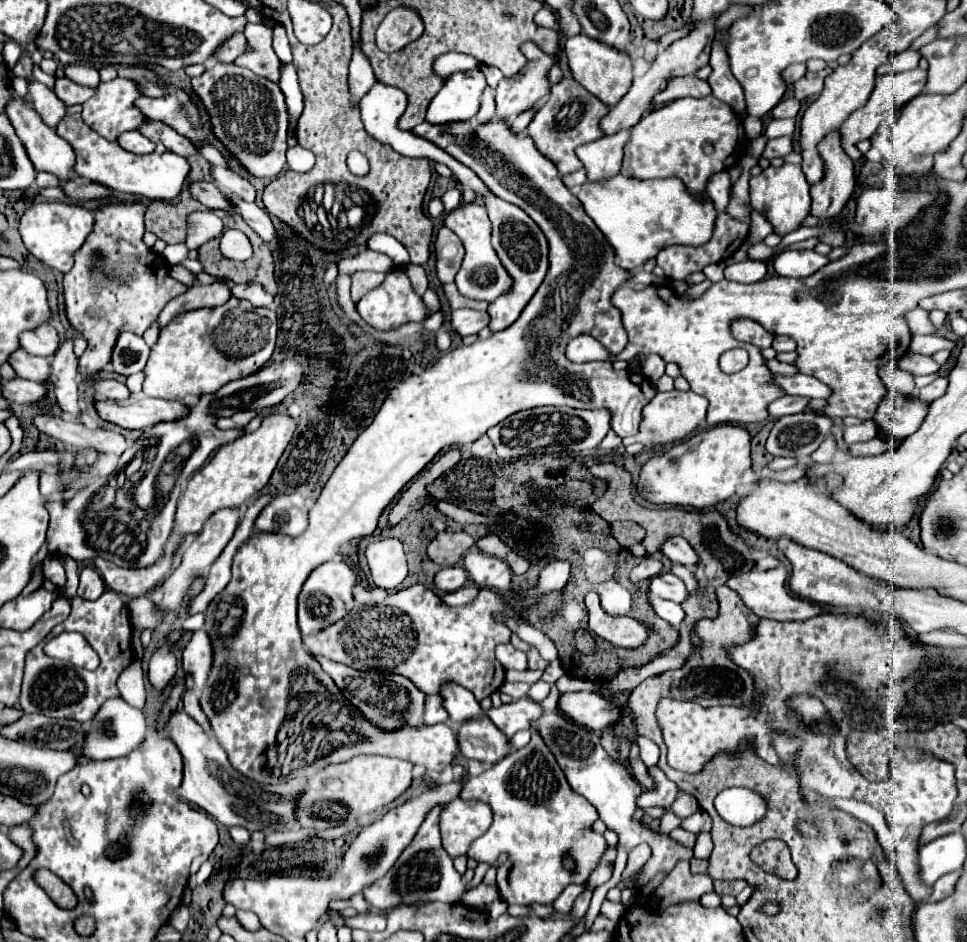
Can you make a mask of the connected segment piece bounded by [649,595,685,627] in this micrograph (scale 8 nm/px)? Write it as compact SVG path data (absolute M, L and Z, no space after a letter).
M649 595L649 603L653 605L655 613L661 619L665 619L667 623L671 623L673 627L679 627L681 625L681 621L685 617L685 611L681 609L681 605L671 603L671 601L665 601L665 599L659 599L659 597L653 597L653 595Z

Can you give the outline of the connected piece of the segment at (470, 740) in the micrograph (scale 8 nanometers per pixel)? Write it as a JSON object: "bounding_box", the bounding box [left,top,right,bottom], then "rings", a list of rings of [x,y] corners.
{"bounding_box":[459,717,509,763],"rings":[[[487,717],[473,719],[459,729],[459,749],[467,759],[497,763],[509,755],[509,737],[503,735]]]}

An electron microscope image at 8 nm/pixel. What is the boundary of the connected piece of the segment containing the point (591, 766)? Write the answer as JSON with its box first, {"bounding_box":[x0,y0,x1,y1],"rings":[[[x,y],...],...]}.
{"bounding_box":[533,711,693,887],"rings":[[[557,711],[543,713],[541,719],[533,721],[533,727],[541,735],[541,739],[545,739],[545,745],[549,747],[549,751],[555,755],[571,789],[575,793],[583,795],[599,811],[599,817],[607,823],[607,827],[619,835],[619,843],[627,849],[631,849],[643,841],[649,843],[653,855],[647,861],[647,865],[641,869],[641,873],[637,875],[639,887],[645,885],[649,881],[649,877],[655,877],[659,871],[671,871],[679,859],[693,857],[691,849],[683,847],[681,843],[673,841],[671,837],[663,837],[663,835],[647,829],[641,821],[633,821],[633,813],[637,809],[635,799],[641,795],[641,785],[633,779],[631,771],[621,765],[621,761],[613,761],[605,753],[605,749],[599,743],[599,737],[593,731],[565,719]]]}

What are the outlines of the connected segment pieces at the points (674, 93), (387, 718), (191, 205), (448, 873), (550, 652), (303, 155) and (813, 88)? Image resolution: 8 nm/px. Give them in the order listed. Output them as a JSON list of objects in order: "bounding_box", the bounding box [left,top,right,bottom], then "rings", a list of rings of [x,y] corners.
[{"bounding_box":[657,75,711,103],"rings":[[[685,75],[685,77],[673,77],[667,81],[667,87],[657,93],[657,103],[667,103],[667,101],[675,101],[681,97],[707,97],[711,93],[707,81],[695,77],[695,75]]]},{"bounding_box":[319,657,427,731],"rings":[[[321,657],[319,663],[323,665],[325,673],[331,675],[331,679],[339,687],[339,691],[345,695],[345,699],[353,707],[357,707],[357,711],[375,727],[381,727],[385,731],[395,731],[395,729],[401,729],[405,725],[419,727],[423,723],[427,695],[421,693],[421,689],[417,689],[413,685],[413,681],[405,679],[403,675],[383,675],[377,671],[357,671],[357,669],[347,667],[347,665],[333,663],[325,657]]]},{"bounding_box":[145,195,205,243],"rings":[[[185,195],[175,205],[167,201],[153,201],[145,211],[145,229],[167,243],[181,243],[185,241],[185,217],[197,209],[205,207],[191,195]]]},{"bounding_box":[363,805,499,911],"rings":[[[437,805],[429,811],[429,815],[425,815],[413,843],[401,853],[401,857],[397,859],[397,863],[393,865],[393,869],[379,879],[377,883],[369,885],[363,895],[365,899],[381,911],[393,909],[397,905],[409,905],[409,903],[427,903],[427,901],[443,901],[443,903],[457,903],[457,899],[463,899],[465,905],[473,907],[473,905],[489,905],[495,899],[499,899],[499,891],[493,885],[485,885],[481,883],[479,887],[465,891],[465,885],[461,881],[461,875],[455,871],[453,861],[449,857],[449,853],[445,851],[443,843],[441,843],[441,833],[439,833],[439,813],[443,811],[443,805]]]},{"bounding_box":[507,619,557,661],"rings":[[[509,619],[507,625],[509,625],[515,633],[519,633],[523,641],[535,645],[535,647],[539,649],[539,653],[541,653],[543,659],[547,659],[547,661],[555,661],[555,659],[557,659],[557,647],[555,647],[555,643],[553,643],[543,631],[535,629],[533,625],[527,625],[527,623],[521,625],[519,621],[511,621],[511,619]]]},{"bounding_box":[287,147,315,171],"rings":[[[303,147],[287,149],[287,167],[295,171],[309,171],[315,165],[315,155]]]},{"bounding_box":[795,69,831,99],"rings":[[[823,69],[819,73],[805,73],[797,83],[795,83],[795,97],[797,99],[807,99],[813,95],[819,95],[823,91],[823,81],[831,73],[831,69]]]}]

